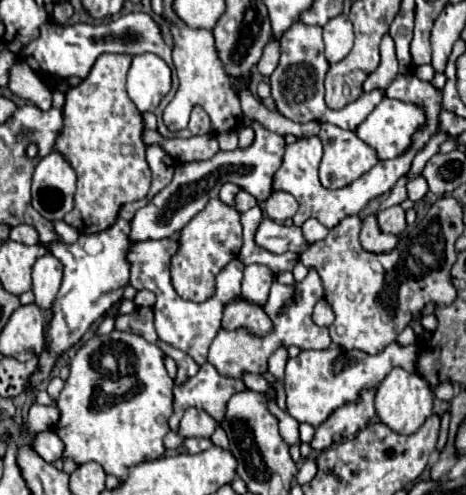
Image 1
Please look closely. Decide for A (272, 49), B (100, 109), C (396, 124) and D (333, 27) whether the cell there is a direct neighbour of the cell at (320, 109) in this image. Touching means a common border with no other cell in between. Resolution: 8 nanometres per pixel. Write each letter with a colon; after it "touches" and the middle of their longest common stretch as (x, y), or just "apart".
A: touches (278, 60)
B: apart
C: touches (370, 112)
D: touches (324, 47)

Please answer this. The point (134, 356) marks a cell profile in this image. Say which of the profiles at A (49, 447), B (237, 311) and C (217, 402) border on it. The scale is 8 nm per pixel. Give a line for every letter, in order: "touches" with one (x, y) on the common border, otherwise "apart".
A: touches (62, 441)
B: apart
C: touches (172, 408)

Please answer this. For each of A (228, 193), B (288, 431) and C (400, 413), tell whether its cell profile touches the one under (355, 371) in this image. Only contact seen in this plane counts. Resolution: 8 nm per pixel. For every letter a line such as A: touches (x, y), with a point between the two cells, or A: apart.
A: apart
B: touches (292, 417)
C: touches (392, 369)

